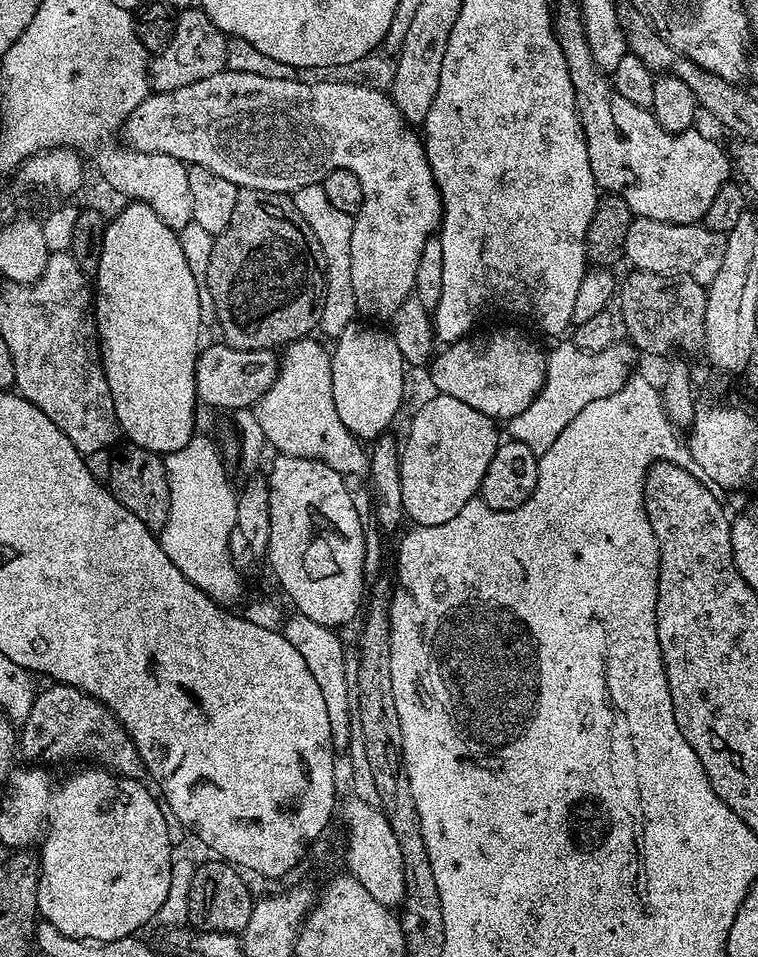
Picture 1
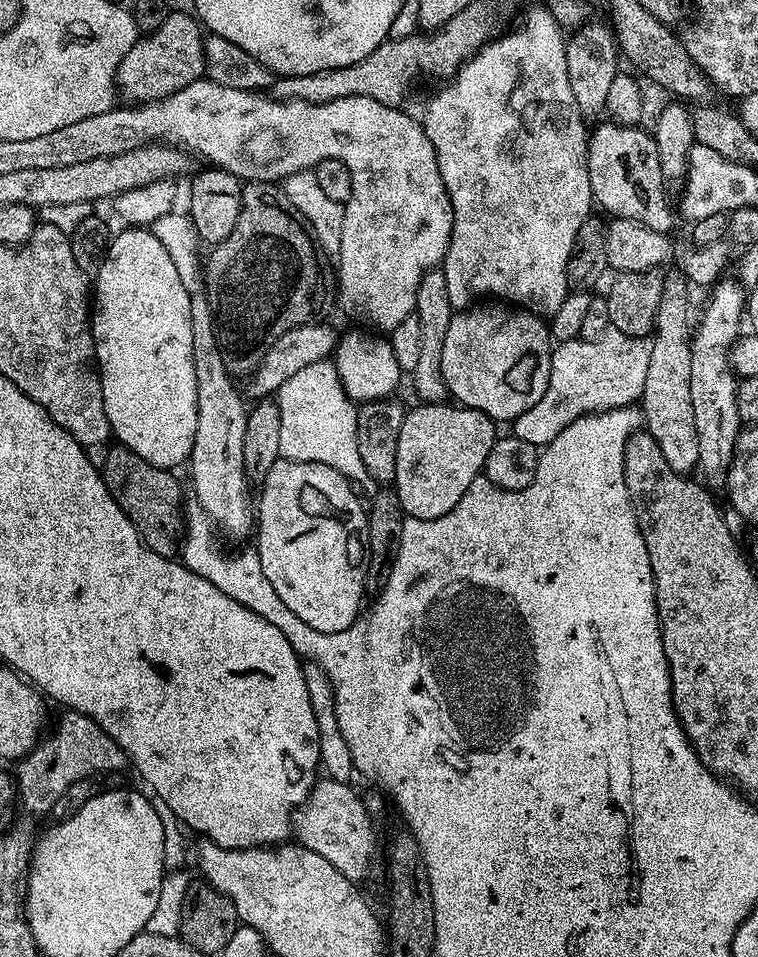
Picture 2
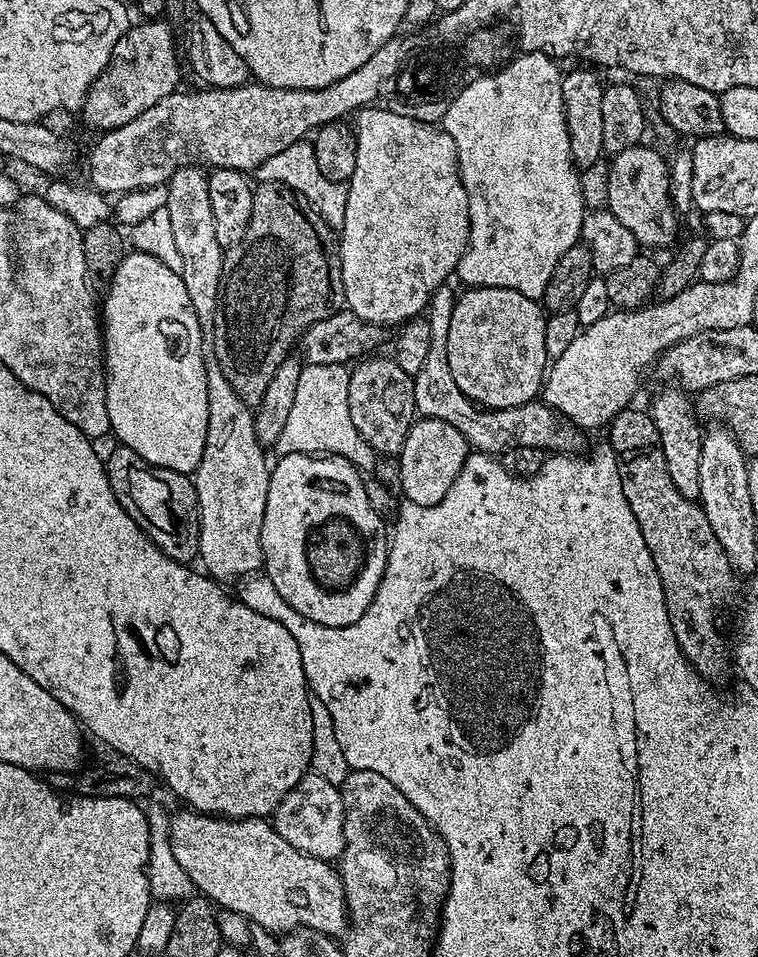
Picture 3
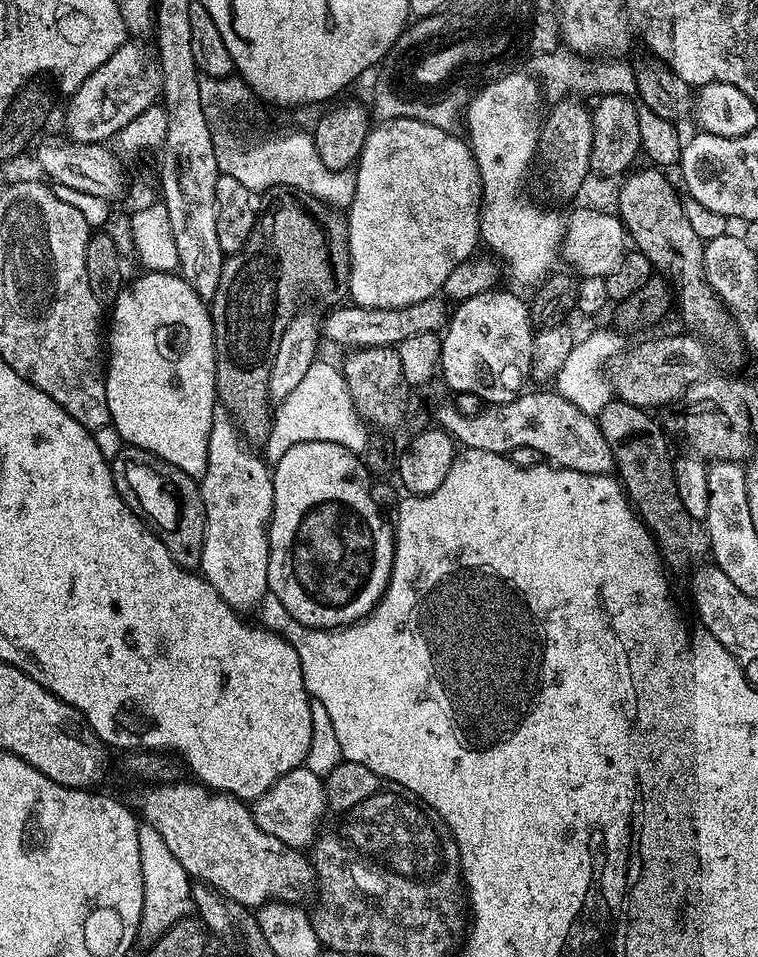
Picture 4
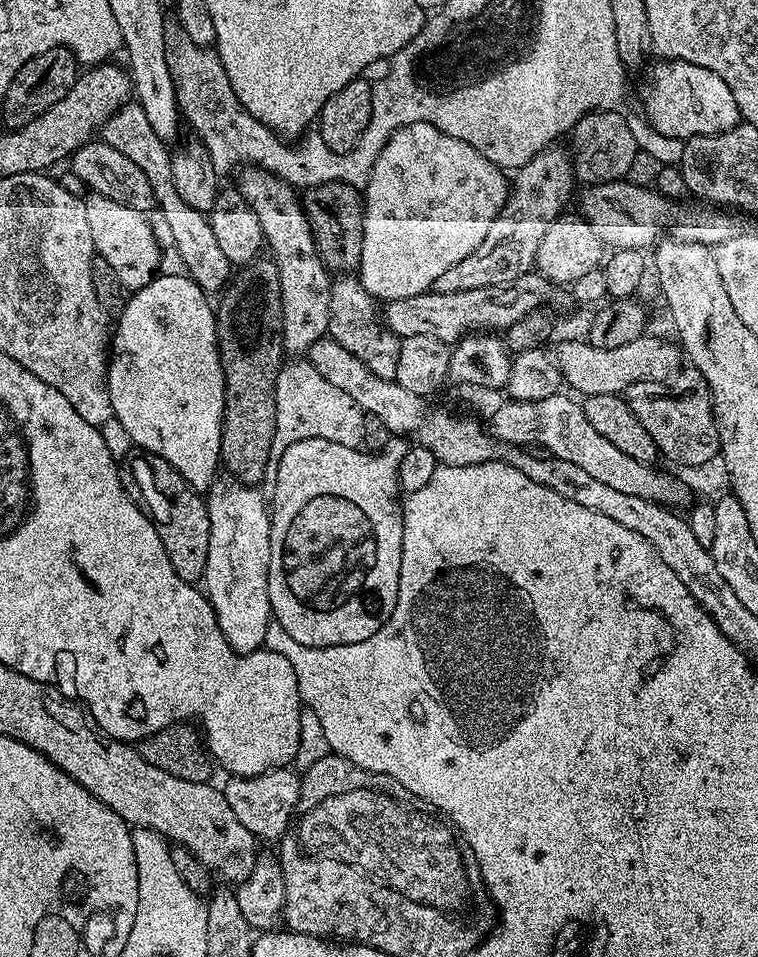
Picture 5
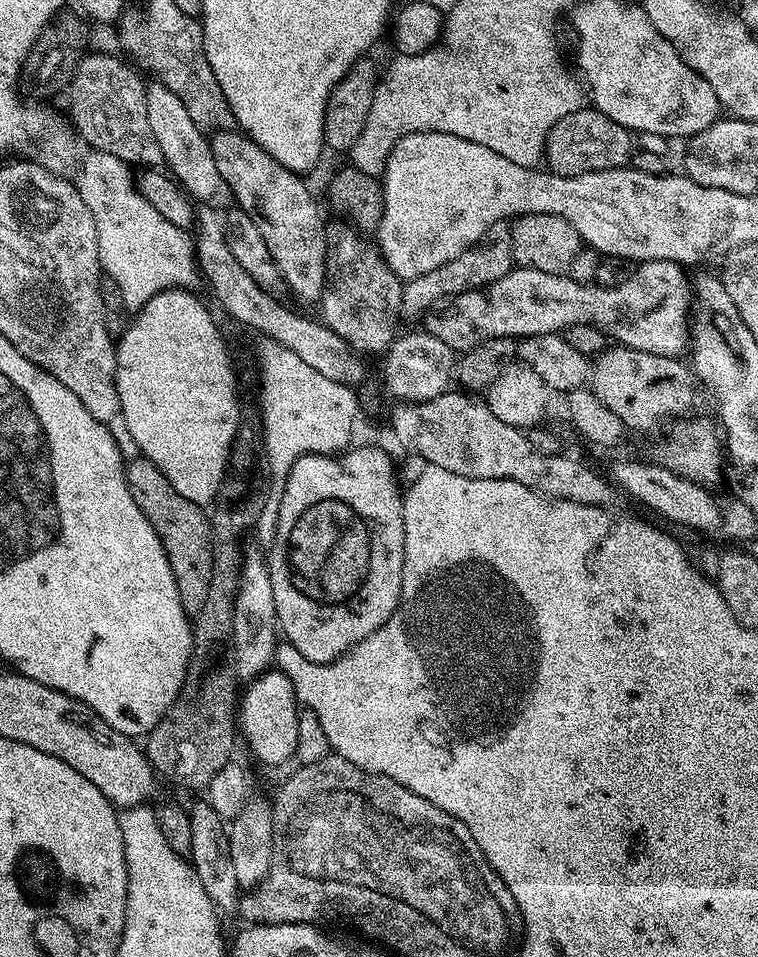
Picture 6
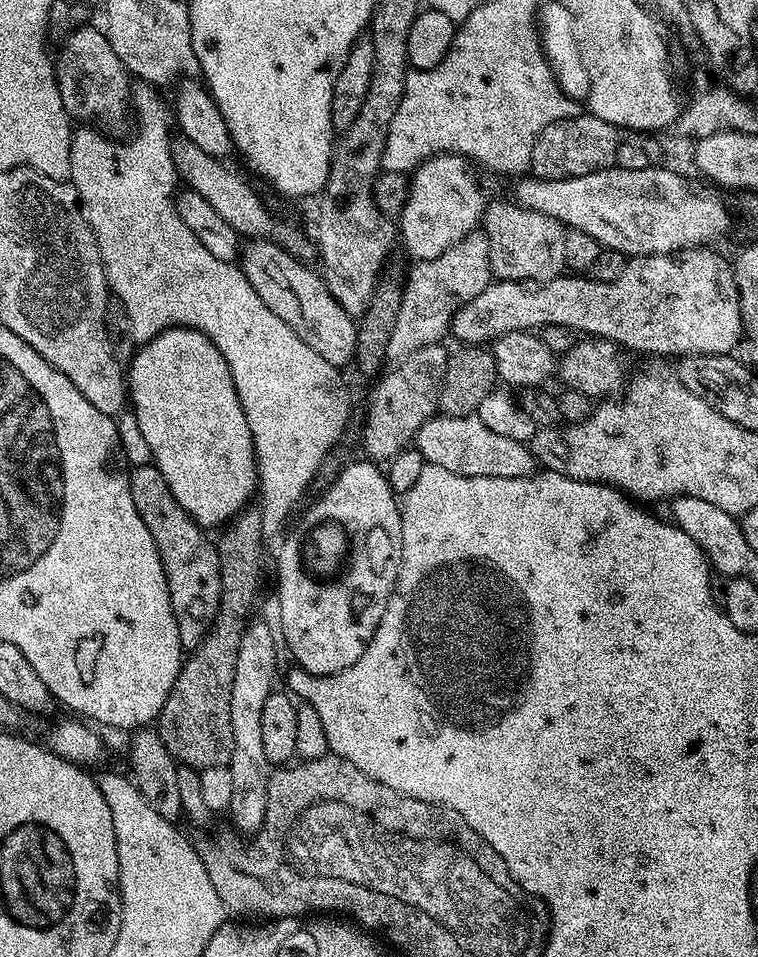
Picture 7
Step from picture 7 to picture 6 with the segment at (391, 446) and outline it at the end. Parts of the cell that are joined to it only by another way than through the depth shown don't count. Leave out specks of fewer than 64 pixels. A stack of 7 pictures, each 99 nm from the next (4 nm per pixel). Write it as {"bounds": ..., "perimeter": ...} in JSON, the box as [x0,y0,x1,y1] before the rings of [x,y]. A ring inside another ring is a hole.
{"bounds":[383,330,454,402],"perimeter":[[[417,330],[409,336],[397,335],[392,341],[384,360],[383,387],[387,395],[393,396],[396,402],[419,402],[438,398],[443,392],[449,391],[454,380],[454,353],[442,338],[434,338],[429,332]]]}

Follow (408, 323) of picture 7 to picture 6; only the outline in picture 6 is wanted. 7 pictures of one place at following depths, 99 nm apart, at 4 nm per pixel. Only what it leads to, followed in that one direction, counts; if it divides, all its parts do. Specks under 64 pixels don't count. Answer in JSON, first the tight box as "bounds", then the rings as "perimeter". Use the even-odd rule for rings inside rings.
{"bounds":[402,223,513,317],"perimeter":[[[507,223],[490,226],[483,240],[473,248],[467,248],[462,254],[458,254],[458,258],[438,266],[438,270],[430,270],[430,274],[422,274],[407,281],[402,294],[402,313],[405,317],[416,315],[419,317],[435,309],[441,302],[460,292],[468,291],[469,288],[487,288],[489,284],[498,282],[498,278],[512,271],[513,267],[511,227]]]}

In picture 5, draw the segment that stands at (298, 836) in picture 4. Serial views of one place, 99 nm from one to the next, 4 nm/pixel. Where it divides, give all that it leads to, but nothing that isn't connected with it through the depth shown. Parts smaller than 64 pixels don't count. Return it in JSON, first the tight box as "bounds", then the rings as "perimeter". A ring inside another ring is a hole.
{"bounds":[222,767,301,841],"perimeter":[[[291,767],[275,768],[257,776],[232,776],[222,791],[226,802],[230,802],[230,810],[234,810],[238,822],[246,826],[261,841],[279,841],[288,831],[294,820],[296,803],[300,800],[301,777]]]}

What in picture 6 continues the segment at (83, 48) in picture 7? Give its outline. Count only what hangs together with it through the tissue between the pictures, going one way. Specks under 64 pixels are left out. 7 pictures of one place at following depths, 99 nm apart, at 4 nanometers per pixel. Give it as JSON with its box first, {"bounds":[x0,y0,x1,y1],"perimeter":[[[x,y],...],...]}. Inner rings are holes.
{"bounds":[66,52,163,166],"perimeter":[[[91,52],[81,56],[80,64],[66,89],[69,112],[67,115],[77,137],[83,143],[85,140],[89,149],[114,154],[114,158],[124,160],[130,166],[163,165],[162,150],[158,150],[158,142],[154,142],[154,130],[150,130],[150,117],[146,115],[146,80],[143,80],[145,77],[131,63],[123,64],[116,56],[107,56],[104,52]]]}

